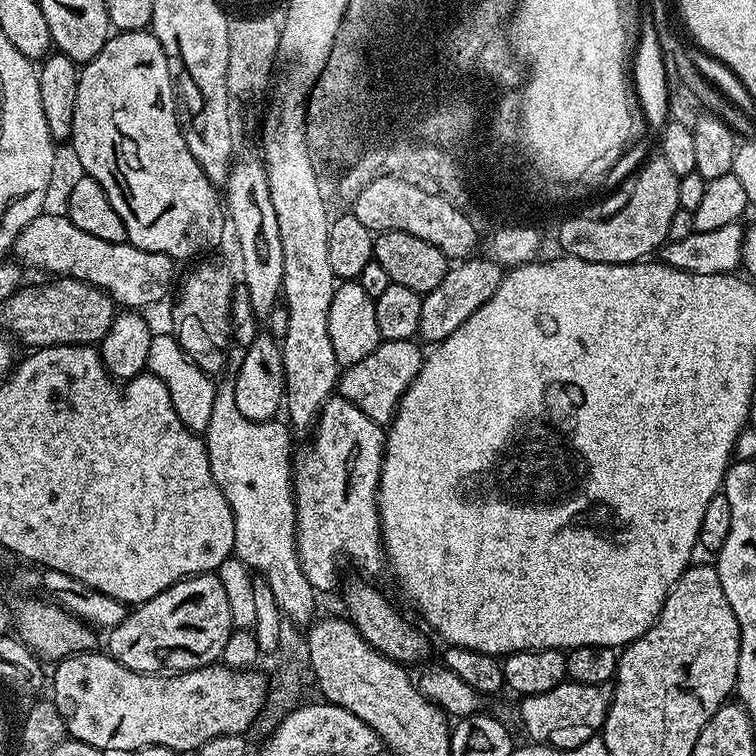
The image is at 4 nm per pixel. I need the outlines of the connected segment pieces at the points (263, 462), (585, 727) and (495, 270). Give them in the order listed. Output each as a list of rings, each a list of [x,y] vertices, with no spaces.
[[[231,379],[219,381],[216,384],[216,393],[214,394],[214,407],[210,413],[210,426],[206,433],[206,443],[208,446],[208,461],[210,462],[210,474],[214,474],[214,482],[218,486],[218,490],[222,490],[222,494],[226,498],[226,502],[230,506],[230,510],[234,514],[234,556],[241,560],[245,567],[251,570],[255,575],[266,578],[266,586],[270,586],[273,591],[281,613],[291,622],[296,624],[307,625],[313,621],[316,610],[317,593],[310,586],[310,582],[306,582],[306,574],[302,574],[302,566],[298,562],[298,550],[296,549],[296,497],[292,491],[292,462],[294,459],[294,443],[292,444],[293,433],[290,431],[289,425],[283,419],[273,418],[266,421],[251,421],[238,410],[237,399],[235,397],[235,386]]]
[[[565,682],[546,694],[523,697],[519,701],[520,724],[527,739],[553,748],[582,746],[584,741],[593,739],[603,729],[606,714],[612,706],[613,689],[611,683],[586,686]]]
[[[473,254],[467,260],[449,267],[446,278],[442,278],[434,290],[423,293],[422,315],[418,317],[419,339],[429,340],[429,345],[435,346],[441,340],[450,338],[450,334],[454,334],[454,330],[458,330],[466,318],[470,318],[476,310],[482,310],[482,306],[494,298],[494,292],[498,290],[504,274],[502,265],[489,260],[484,254]]]

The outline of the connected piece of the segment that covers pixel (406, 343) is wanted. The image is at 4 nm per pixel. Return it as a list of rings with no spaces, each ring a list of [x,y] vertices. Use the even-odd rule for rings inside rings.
[[[415,339],[411,340],[381,340],[373,352],[366,358],[362,358],[362,362],[354,362],[347,365],[339,373],[338,376],[338,392],[350,402],[354,402],[354,406],[358,406],[358,410],[362,410],[362,414],[366,414],[366,418],[370,418],[375,424],[387,426],[392,423],[392,419],[396,417],[396,408],[400,404],[400,399],[406,394],[406,390],[414,382],[414,378],[418,378],[420,368],[426,359],[425,353],[420,353],[421,345]]]

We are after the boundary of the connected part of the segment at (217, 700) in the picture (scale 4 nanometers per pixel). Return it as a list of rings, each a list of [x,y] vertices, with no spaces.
[[[100,650],[79,652],[65,660],[57,660],[53,668],[56,669],[50,672],[50,699],[67,723],[67,735],[94,746],[101,754],[135,754],[142,746],[170,746],[170,750],[178,754],[195,753],[219,736],[244,734],[251,724],[253,727],[259,721],[270,685],[256,670],[230,668],[223,662],[207,664],[204,668],[195,668],[189,672],[135,672]]]

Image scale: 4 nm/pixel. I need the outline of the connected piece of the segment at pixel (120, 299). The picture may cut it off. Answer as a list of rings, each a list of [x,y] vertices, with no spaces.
[[[48,215],[36,216],[34,222],[30,222],[18,234],[14,256],[16,252],[15,259],[21,265],[29,264],[32,268],[53,272],[51,275],[56,278],[81,280],[103,288],[108,297],[124,310],[144,310],[147,304],[156,304],[168,291],[173,291],[174,261],[171,256],[135,248],[127,242],[102,242],[102,238],[86,234],[86,230],[78,230],[67,215]]]

